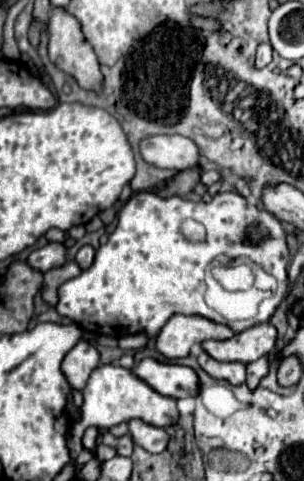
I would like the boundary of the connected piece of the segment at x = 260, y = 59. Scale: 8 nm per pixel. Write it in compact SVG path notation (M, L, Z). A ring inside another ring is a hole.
M259 43L259 47L257 47L257 59L255 59L255 63L257 63L257 67L265 67L265 65L269 65L271 63L271 45L269 43Z

